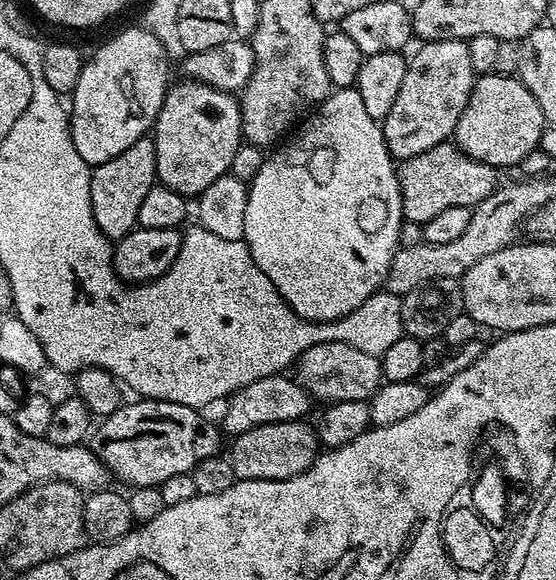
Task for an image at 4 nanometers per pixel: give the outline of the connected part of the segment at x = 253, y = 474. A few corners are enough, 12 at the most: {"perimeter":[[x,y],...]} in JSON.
{"perimeter":[[298,419],[246,429],[226,457],[237,480],[293,479],[322,451]]}

